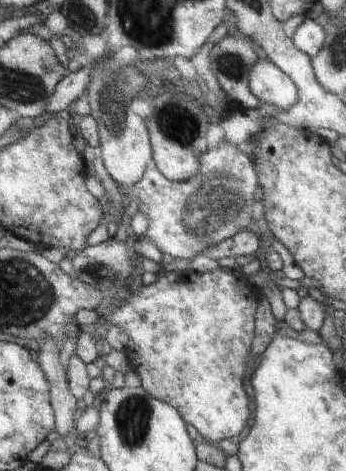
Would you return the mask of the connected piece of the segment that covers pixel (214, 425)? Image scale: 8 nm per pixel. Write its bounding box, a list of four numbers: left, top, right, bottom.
[107,267,262,444]

